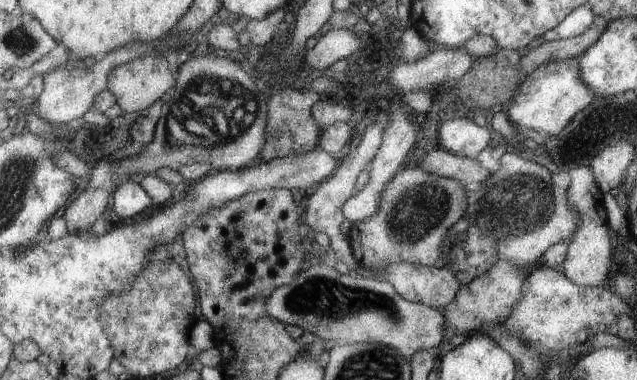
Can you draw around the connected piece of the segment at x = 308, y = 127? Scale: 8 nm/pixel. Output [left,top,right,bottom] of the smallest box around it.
[252,88,323,163]

